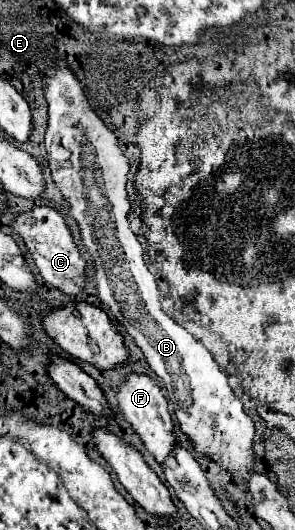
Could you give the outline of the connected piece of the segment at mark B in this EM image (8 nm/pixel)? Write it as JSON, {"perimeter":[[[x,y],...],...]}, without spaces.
{"perimeter":[[[63,61],[41,71],[41,77],[49,105],[49,127],[45,135],[47,161],[57,189],[63,197],[67,195],[71,215],[81,229],[83,247],[95,261],[99,301],[109,307],[145,353],[149,367],[167,389],[169,407],[175,413],[181,431],[189,437],[195,451],[219,463],[235,485],[249,491],[255,463],[253,421],[243,411],[239,397],[227,383],[227,375],[213,361],[211,353],[161,311],[161,293],[155,275],[147,269],[141,243],[127,221],[131,209],[126,190],[129,161],[123,155],[115,133],[91,109],[79,79]]]}

